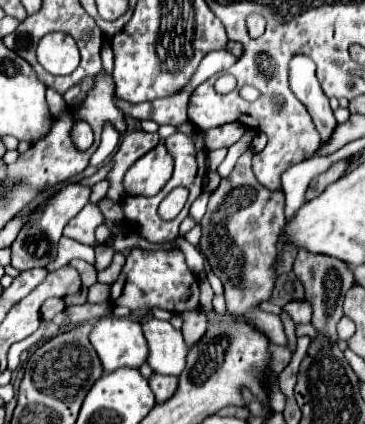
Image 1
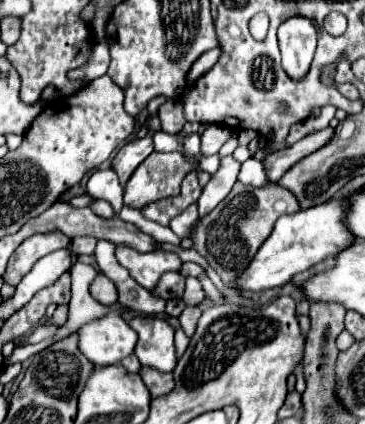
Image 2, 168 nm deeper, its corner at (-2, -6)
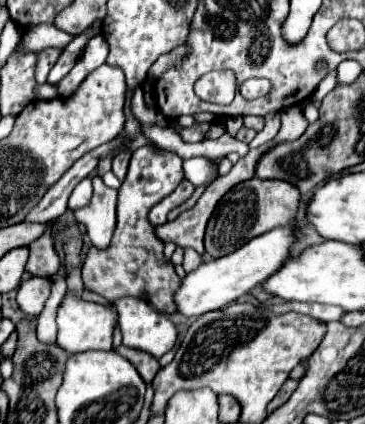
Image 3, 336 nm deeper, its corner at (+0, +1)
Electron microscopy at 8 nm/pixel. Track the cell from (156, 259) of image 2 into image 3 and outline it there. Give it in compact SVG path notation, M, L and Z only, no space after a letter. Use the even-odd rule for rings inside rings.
M99 175L93 177L93 199L87 207L77 209L75 217L87 227L87 235L97 249L107 249L117 223L117 189L103 183Z

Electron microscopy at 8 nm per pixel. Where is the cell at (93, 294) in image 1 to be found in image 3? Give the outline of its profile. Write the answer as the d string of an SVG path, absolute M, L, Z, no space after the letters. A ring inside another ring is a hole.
M145 145L133 151L127 177L119 187L117 199L117 229L109 249L91 247L83 263L83 285L85 291L93 291L115 303L121 297L137 297L147 293L149 303L161 313L177 313L175 293L181 287L181 279L173 265L163 257L163 243L155 237L153 225L147 219L149 209L163 197L173 193L173 189L183 179L183 159L177 153Z

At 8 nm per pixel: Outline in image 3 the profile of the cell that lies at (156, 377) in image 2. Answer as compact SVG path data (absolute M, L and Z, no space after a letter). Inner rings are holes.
M125 345L119 347L117 353L123 355L125 359L129 359L129 361L135 365L135 369L139 371L139 375L143 377L145 383L151 383L153 377L157 375L157 371L161 369L159 361L157 361L155 357L151 357L149 353L143 353L143 351L137 351L137 349L131 349L131 347L125 347Z

